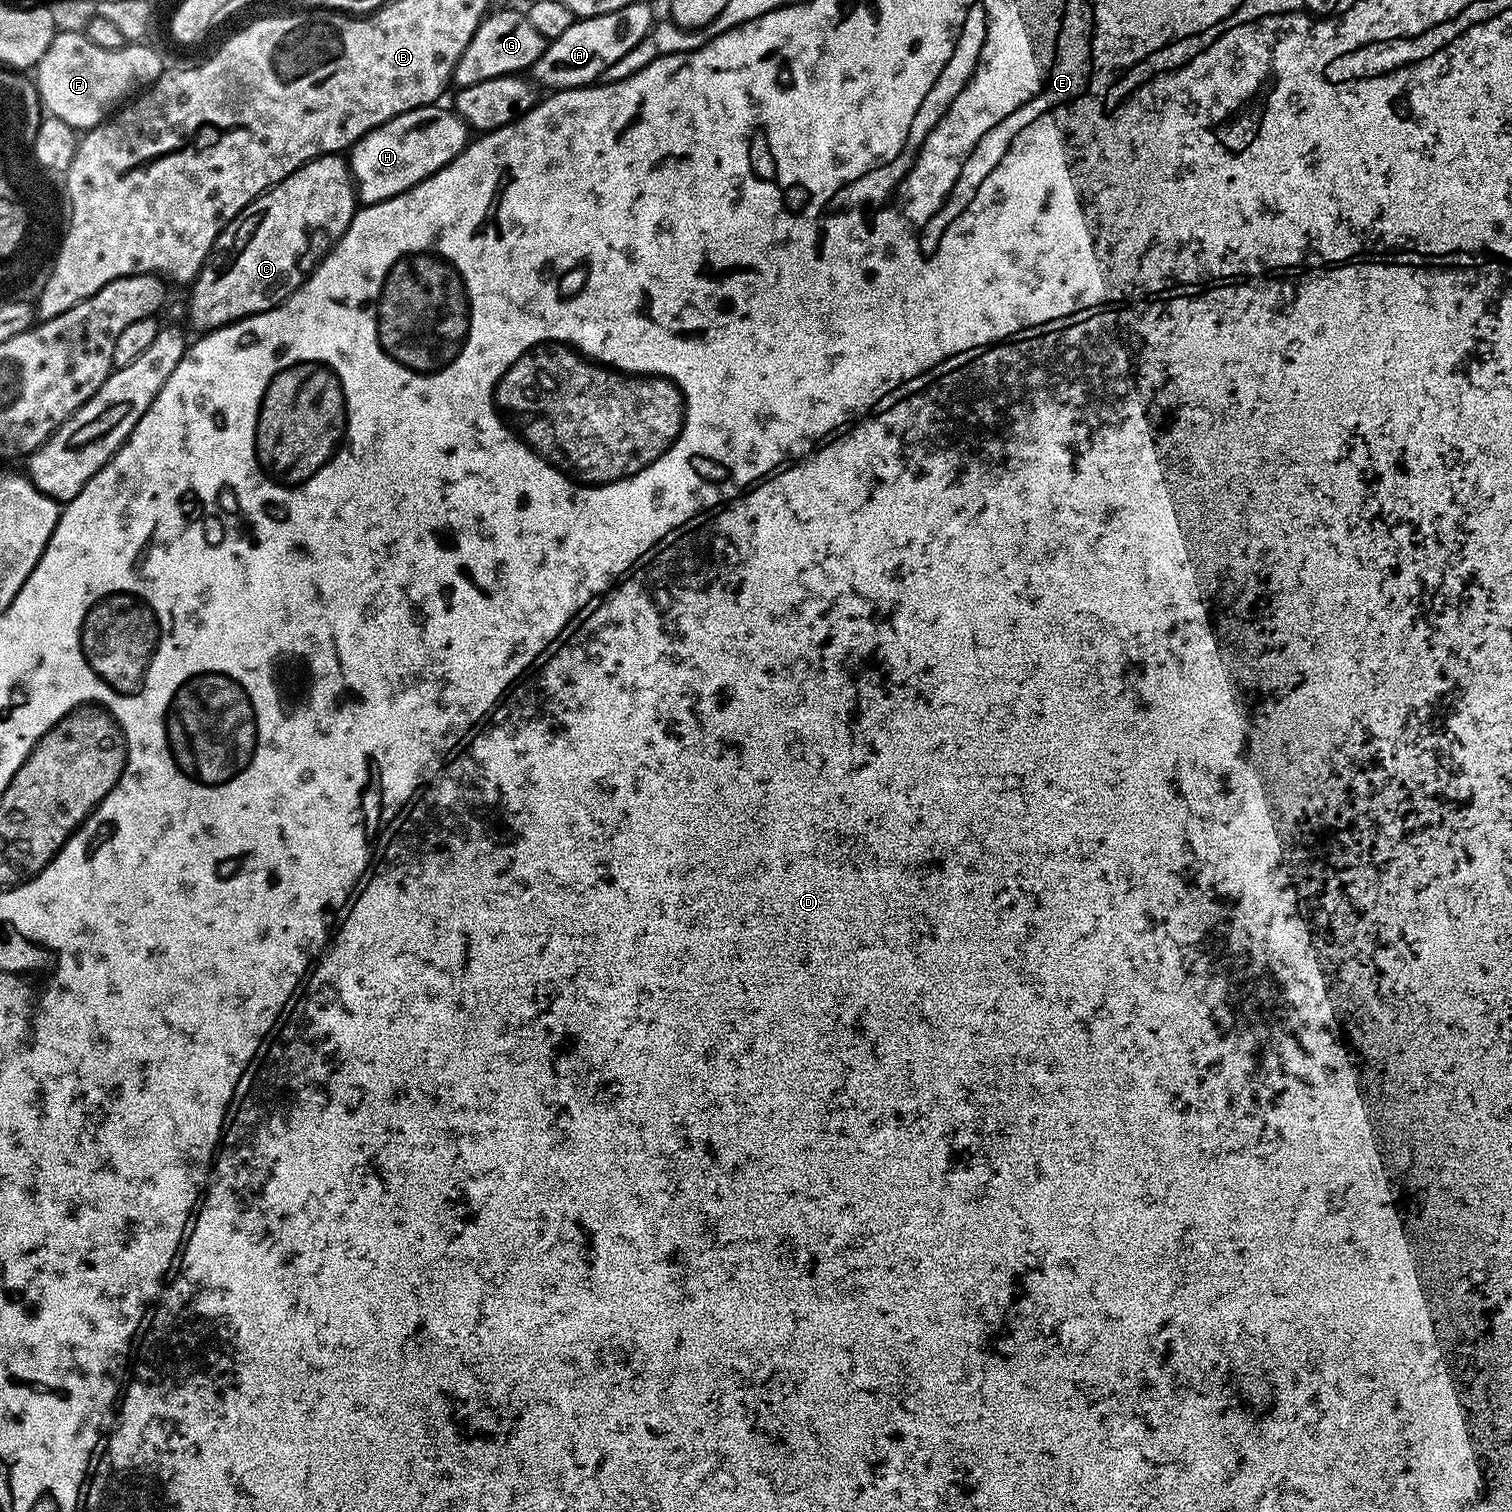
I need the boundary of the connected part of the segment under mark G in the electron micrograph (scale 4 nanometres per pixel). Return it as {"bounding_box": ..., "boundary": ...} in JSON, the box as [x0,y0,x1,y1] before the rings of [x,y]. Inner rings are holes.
{"bounding_box":[452,8,545,87],"boundary":[[[504,8],[501,12],[489,11],[480,21],[474,38],[470,38],[470,46],[466,46],[462,58],[458,58],[458,66],[452,75],[455,87],[474,86],[486,82],[486,78],[527,73],[543,54],[545,43],[544,36],[534,30],[530,18],[523,11],[515,12],[512,8]]]}

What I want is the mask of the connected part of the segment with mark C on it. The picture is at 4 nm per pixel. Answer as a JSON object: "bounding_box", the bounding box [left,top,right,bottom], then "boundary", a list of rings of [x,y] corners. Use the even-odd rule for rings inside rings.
{"bounding_box":[188,155,356,330],"boundary":[[[343,155],[319,156],[294,170],[294,174],[282,178],[282,182],[251,200],[216,237],[208,259],[190,285],[192,293],[188,296],[188,316],[193,326],[199,330],[222,328],[235,320],[242,320],[281,304],[287,296],[300,289],[308,273],[339,242],[356,211],[356,186],[352,169]]]}

